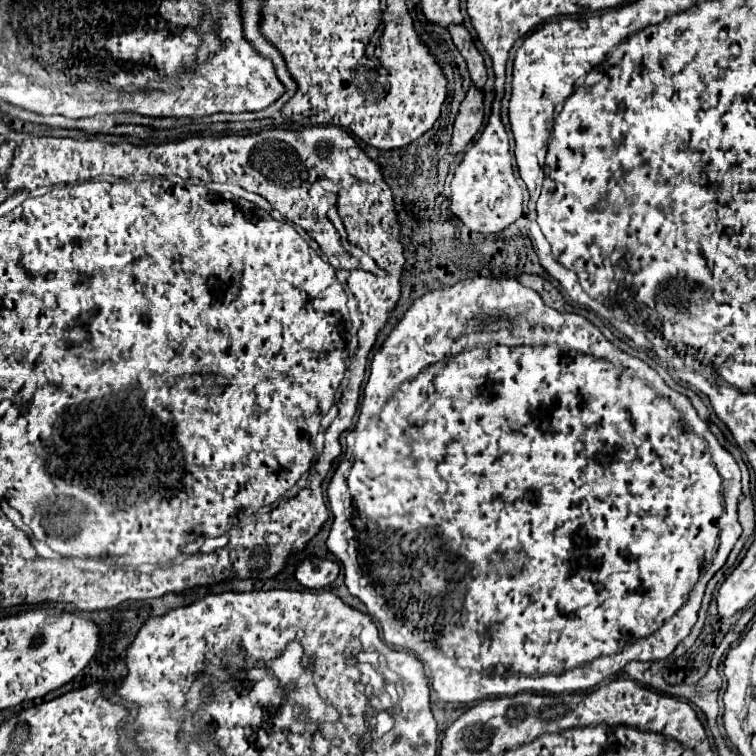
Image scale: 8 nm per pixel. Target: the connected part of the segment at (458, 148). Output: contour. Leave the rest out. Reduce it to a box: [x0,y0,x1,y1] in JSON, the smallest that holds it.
[450,88,484,154]

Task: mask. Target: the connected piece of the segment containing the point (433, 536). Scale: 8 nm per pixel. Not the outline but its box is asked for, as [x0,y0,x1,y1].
[326,276,742,704]

